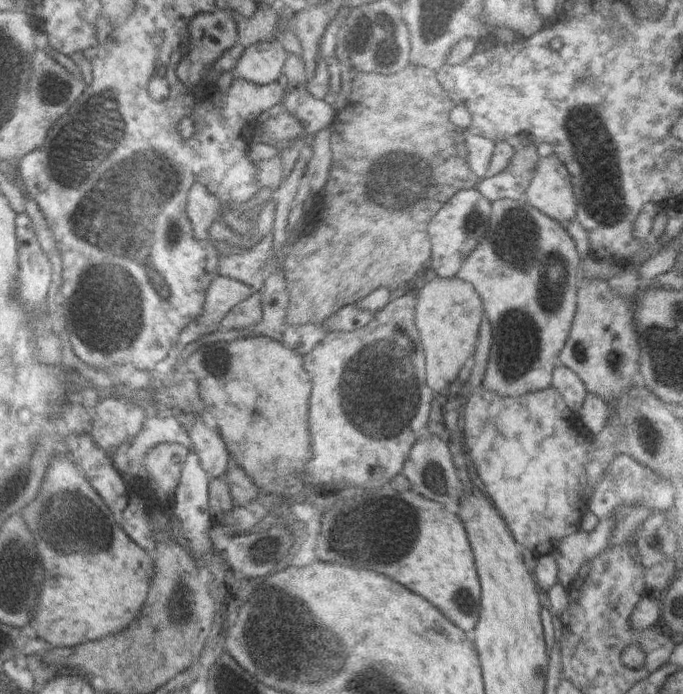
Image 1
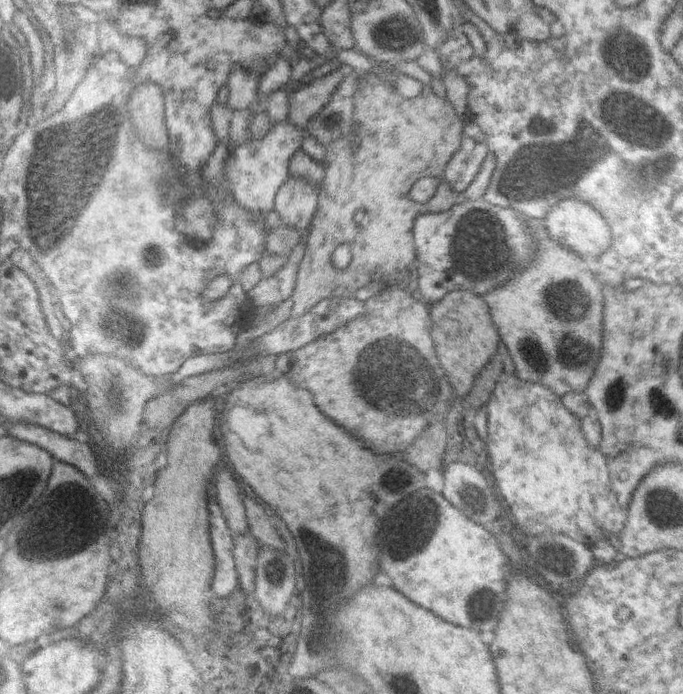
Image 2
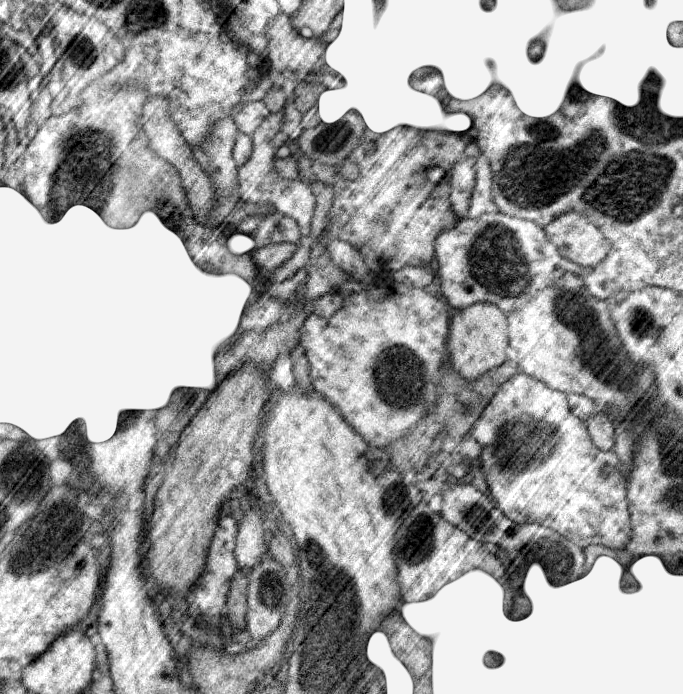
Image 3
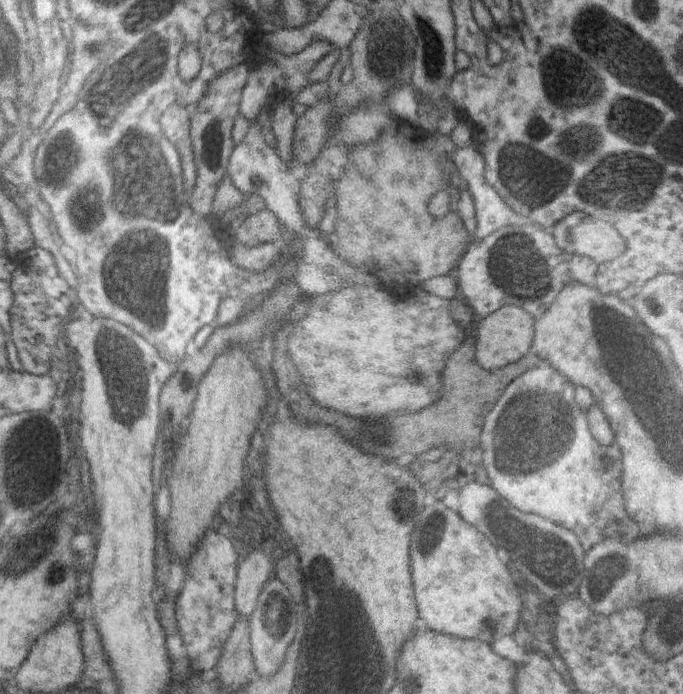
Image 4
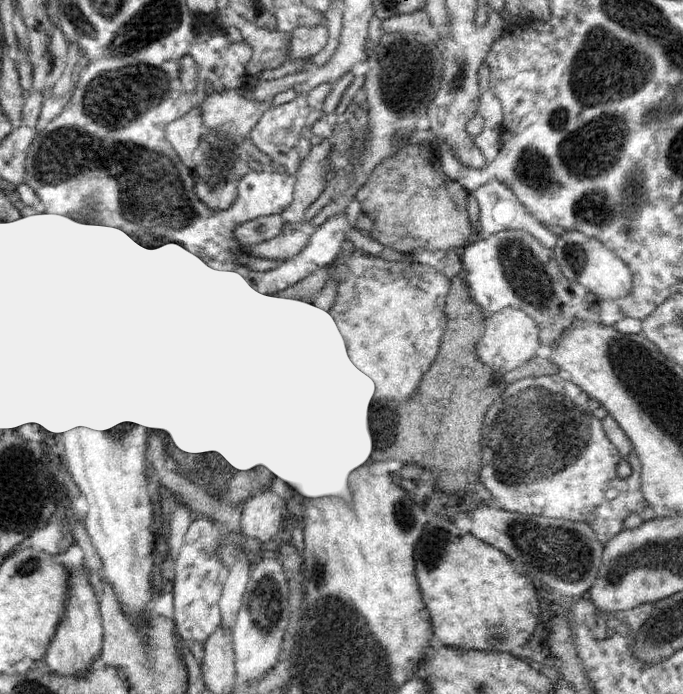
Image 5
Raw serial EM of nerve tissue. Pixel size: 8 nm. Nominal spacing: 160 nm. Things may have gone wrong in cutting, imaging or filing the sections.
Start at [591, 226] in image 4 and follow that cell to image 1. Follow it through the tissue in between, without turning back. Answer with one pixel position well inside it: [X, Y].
[552, 194]

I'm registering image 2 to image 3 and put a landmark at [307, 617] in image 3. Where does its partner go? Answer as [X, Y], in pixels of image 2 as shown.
[318, 612]

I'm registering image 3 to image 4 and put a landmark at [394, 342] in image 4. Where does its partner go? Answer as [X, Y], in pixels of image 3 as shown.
[389, 333]

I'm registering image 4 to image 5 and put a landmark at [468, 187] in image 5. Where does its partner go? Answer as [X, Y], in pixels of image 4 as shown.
[464, 197]

